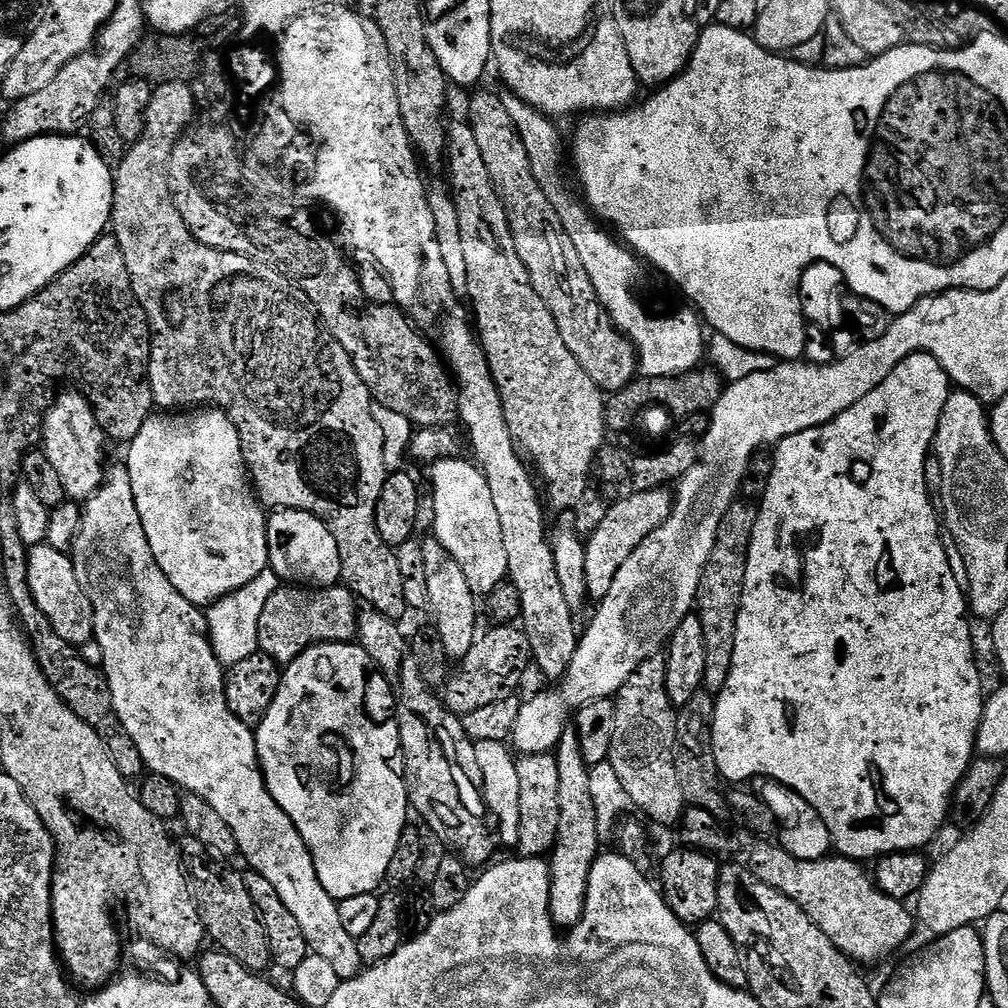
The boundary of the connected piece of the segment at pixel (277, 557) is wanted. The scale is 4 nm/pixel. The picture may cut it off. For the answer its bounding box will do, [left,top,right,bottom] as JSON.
[268,510,342,588]

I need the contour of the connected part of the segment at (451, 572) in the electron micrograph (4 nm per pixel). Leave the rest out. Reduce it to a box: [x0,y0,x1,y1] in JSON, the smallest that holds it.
[422,538,478,662]

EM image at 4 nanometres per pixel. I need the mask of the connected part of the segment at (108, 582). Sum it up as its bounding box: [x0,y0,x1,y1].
[70,463,362,982]

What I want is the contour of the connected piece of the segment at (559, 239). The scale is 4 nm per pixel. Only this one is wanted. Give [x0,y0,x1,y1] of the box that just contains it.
[468,90,639,396]

